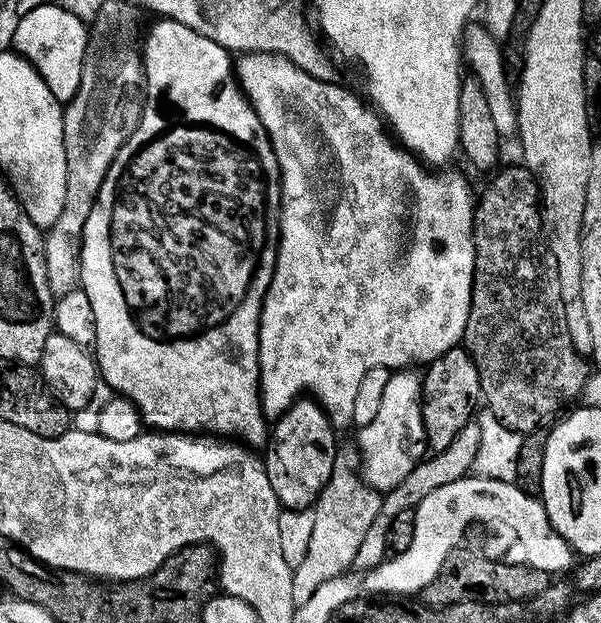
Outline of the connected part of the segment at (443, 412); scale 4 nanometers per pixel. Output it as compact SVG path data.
M465 347L444 351L425 366L422 378L422 423L421 432L426 432L426 445L430 453L439 453L464 431L464 427L475 416L474 408L480 405L482 396L480 374L473 355Z

